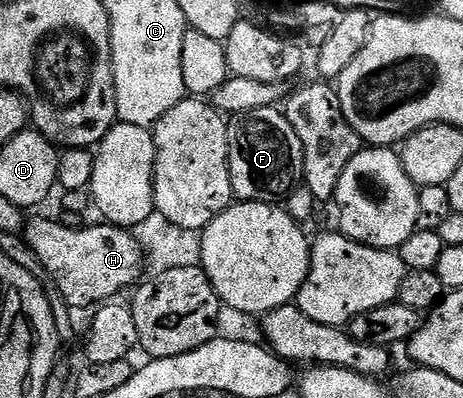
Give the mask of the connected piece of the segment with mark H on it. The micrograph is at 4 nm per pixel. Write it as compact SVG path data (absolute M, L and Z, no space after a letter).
M29 219L24 225L22 235L30 250L38 254L44 276L62 293L64 301L73 310L91 309L119 297L116 295L123 288L131 289L141 279L140 267L142 270L146 264L144 251L129 229L99 223L93 228L69 228L61 221L59 224L56 220Z

